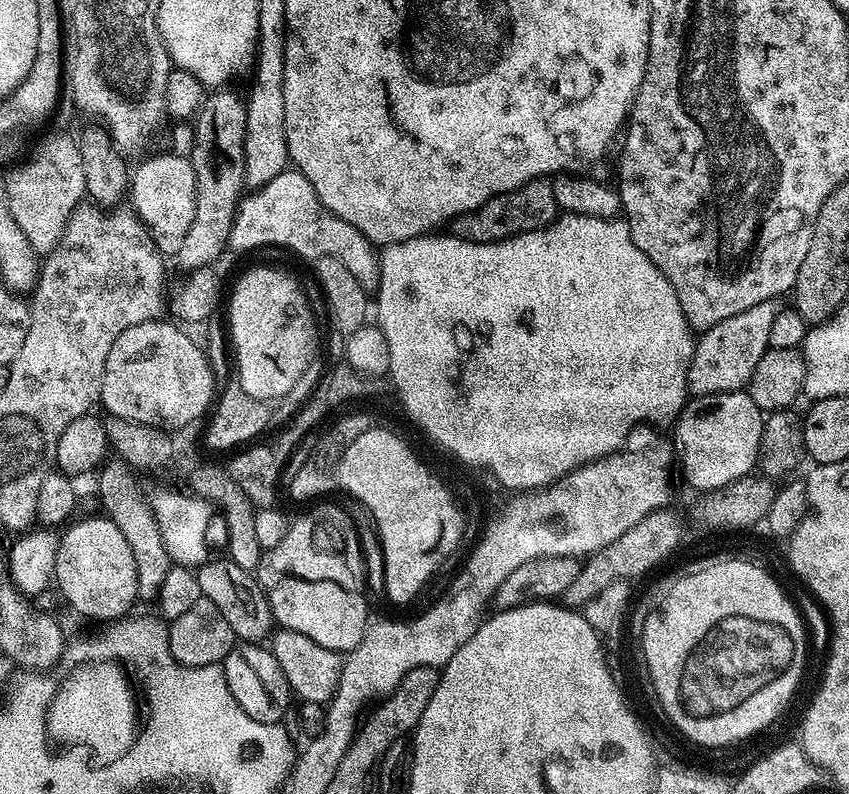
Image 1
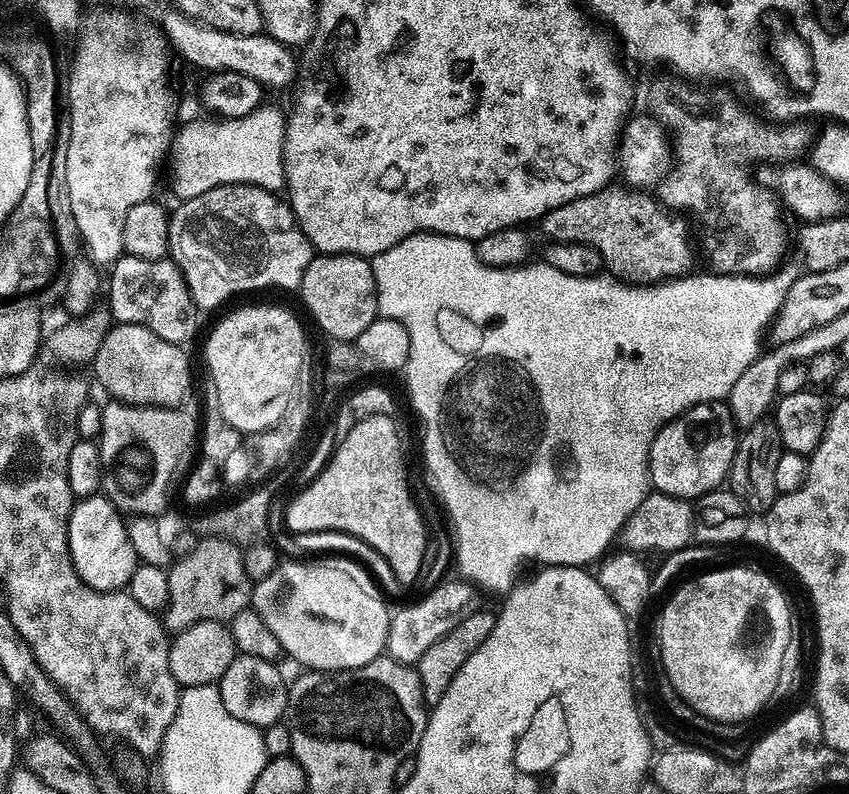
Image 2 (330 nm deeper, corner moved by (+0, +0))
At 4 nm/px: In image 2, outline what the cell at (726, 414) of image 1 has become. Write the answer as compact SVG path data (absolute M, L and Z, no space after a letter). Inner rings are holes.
M727 403L695 404L690 410L686 410L666 426L662 426L660 433L654 438L648 459L648 479L651 487L667 496L676 496L680 500L689 502L695 501L707 492L717 491L727 481L728 471L731 470L734 462L737 443L738 425L732 419L732 411Z

